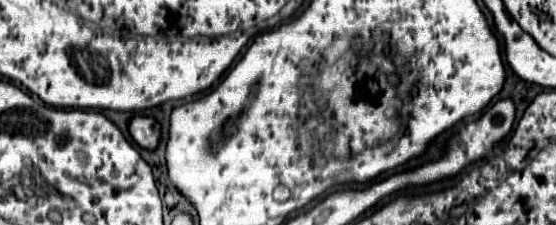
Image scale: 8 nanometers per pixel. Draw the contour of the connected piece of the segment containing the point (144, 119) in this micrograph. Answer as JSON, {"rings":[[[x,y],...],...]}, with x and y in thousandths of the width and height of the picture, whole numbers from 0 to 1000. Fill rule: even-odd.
{"rings":[[[243,516],[232,542],[236,613],[261,667],[282,667],[290,631],[290,551],[272,516]]]}

